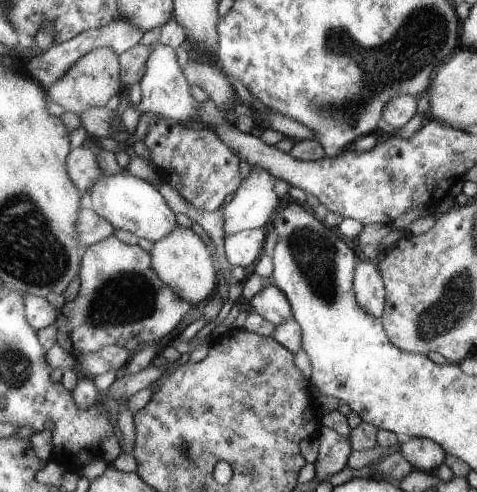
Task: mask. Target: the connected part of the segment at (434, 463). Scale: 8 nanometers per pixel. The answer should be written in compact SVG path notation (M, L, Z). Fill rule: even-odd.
M416 437L400 445L400 451L414 468L428 473L434 473L447 457L444 448L436 442Z

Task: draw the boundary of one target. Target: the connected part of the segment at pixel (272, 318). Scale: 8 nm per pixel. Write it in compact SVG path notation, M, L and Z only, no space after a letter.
M273 284L252 296L250 304L257 314L274 324L274 327L293 318L289 298L286 298L285 292Z

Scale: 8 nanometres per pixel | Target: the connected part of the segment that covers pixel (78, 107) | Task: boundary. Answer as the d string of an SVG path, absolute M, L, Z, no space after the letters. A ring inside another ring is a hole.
M98 48L82 56L78 62L74 62L66 72L64 78L56 80L46 88L48 99L64 108L67 112L82 114L90 106L105 107L108 100L120 92L122 84L118 78L121 66L118 66L117 52L110 48Z

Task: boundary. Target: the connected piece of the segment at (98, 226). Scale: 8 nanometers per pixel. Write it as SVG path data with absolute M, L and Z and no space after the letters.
M86 203L83 204L80 212L78 212L76 226L76 238L78 238L79 243L84 244L84 246L94 245L108 236L113 236L114 232L115 229L108 220L98 216Z

